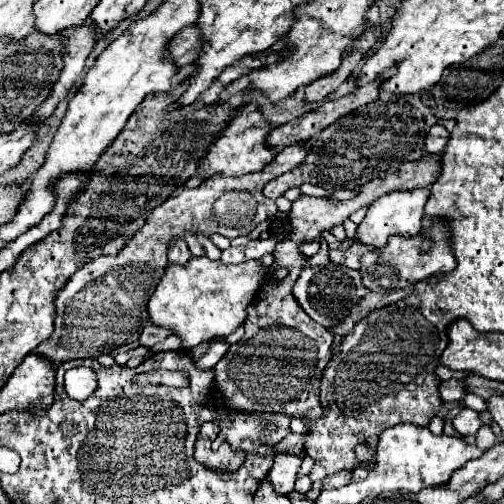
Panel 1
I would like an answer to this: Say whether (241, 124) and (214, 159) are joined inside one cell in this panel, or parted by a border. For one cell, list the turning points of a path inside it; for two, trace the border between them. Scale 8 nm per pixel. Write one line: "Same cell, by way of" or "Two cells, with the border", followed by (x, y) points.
Same cell, by way of (232, 137)

